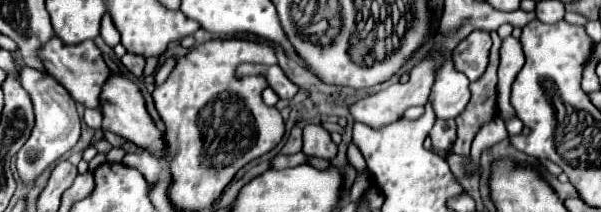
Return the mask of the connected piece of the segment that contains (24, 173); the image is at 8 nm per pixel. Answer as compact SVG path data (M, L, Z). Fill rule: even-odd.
M23 66L17 72L17 76L21 80L21 86L29 92L35 110L35 128L25 146L17 152L17 172L21 182L27 186L29 182L35 182L49 164L59 160L65 152L69 152L77 144L81 124L75 110L75 100L67 94L63 86L59 86L59 82L55 82L55 78L27 66Z

